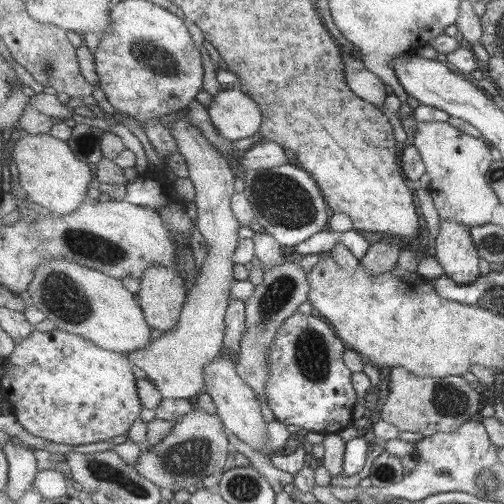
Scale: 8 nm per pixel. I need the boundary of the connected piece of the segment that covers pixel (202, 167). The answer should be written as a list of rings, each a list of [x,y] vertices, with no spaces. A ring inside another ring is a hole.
[[[184,112],[174,114],[168,120],[170,120],[170,125],[167,126],[171,128],[173,136],[177,138],[180,154],[185,158],[188,166],[188,178],[196,188],[196,197],[193,200],[192,206],[196,207],[199,212],[199,224],[197,226],[204,240],[207,242],[207,256],[204,263],[198,269],[195,285],[190,289],[179,323],[160,339],[153,340],[147,348],[127,354],[127,357],[129,357],[133,365],[145,372],[147,378],[154,382],[165,399],[194,399],[205,388],[205,365],[209,365],[213,359],[221,356],[221,353],[225,351],[225,320],[230,301],[233,299],[232,286],[235,283],[235,276],[233,276],[235,274],[235,259],[233,259],[235,251],[233,250],[237,250],[237,244],[240,241],[239,228],[241,228],[242,224],[232,209],[232,199],[237,193],[237,177],[235,173],[233,174],[233,168],[231,168],[229,160],[205,137],[203,131],[196,128],[187,119]]]

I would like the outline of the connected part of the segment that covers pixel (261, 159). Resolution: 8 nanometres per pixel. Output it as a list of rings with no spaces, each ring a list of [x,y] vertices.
[[[269,140],[250,148],[237,161],[238,168],[245,171],[247,169],[270,169],[289,164],[285,148],[277,144],[277,142]]]

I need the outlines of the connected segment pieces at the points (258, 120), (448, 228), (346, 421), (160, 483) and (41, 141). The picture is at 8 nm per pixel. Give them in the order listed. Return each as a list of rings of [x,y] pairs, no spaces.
[[[239,87],[219,90],[212,97],[208,112],[221,135],[231,141],[241,141],[249,136],[255,138],[264,124],[264,115],[257,101]]]
[[[453,219],[440,220],[435,244],[436,258],[451,279],[467,285],[481,278],[481,255],[467,225]]]
[[[296,312],[281,326],[269,350],[268,406],[283,424],[325,435],[339,433],[353,422],[357,398],[353,371],[345,364],[347,344],[329,320],[312,313]]]
[[[195,409],[176,421],[171,434],[163,442],[143,450],[134,466],[158,487],[189,489],[190,485],[203,482],[207,476],[220,478],[224,474],[232,448],[230,435],[217,412],[209,414],[203,409]]]
[[[23,133],[15,142],[14,162],[19,172],[20,186],[31,202],[45,206],[53,213],[69,214],[89,202],[87,188],[94,185],[95,169],[81,159],[68,141],[50,133]]]

